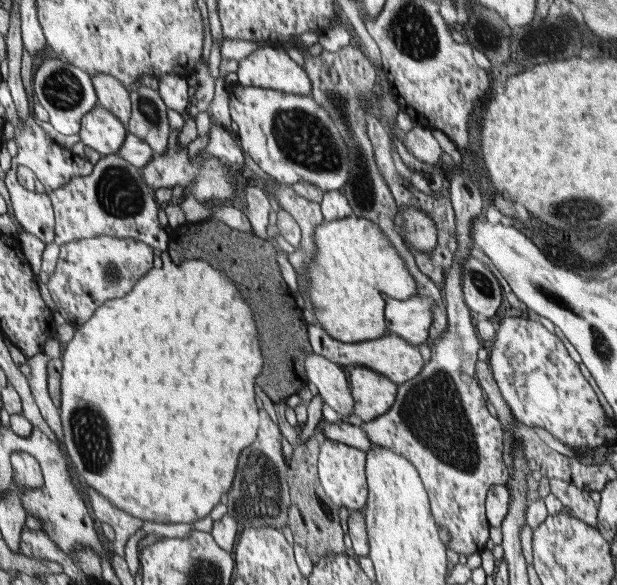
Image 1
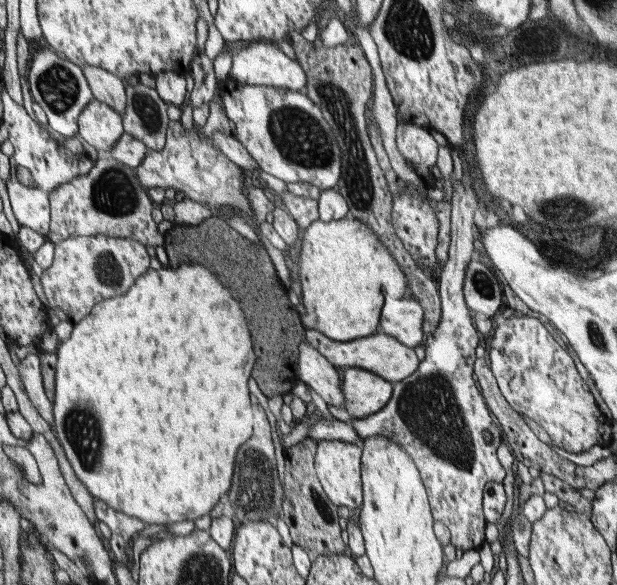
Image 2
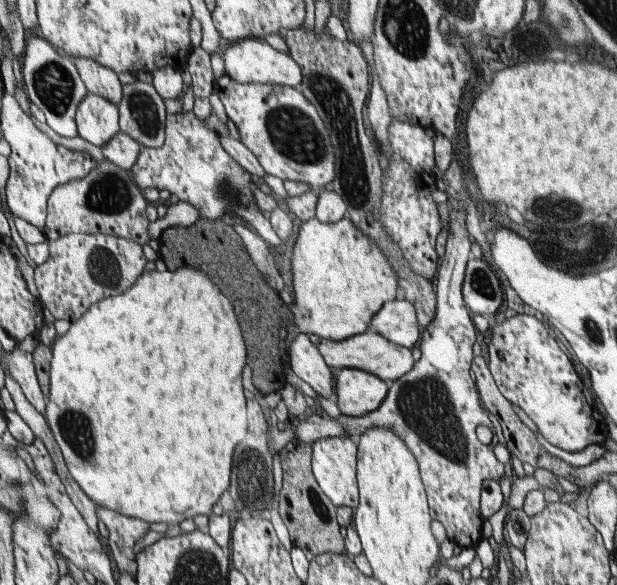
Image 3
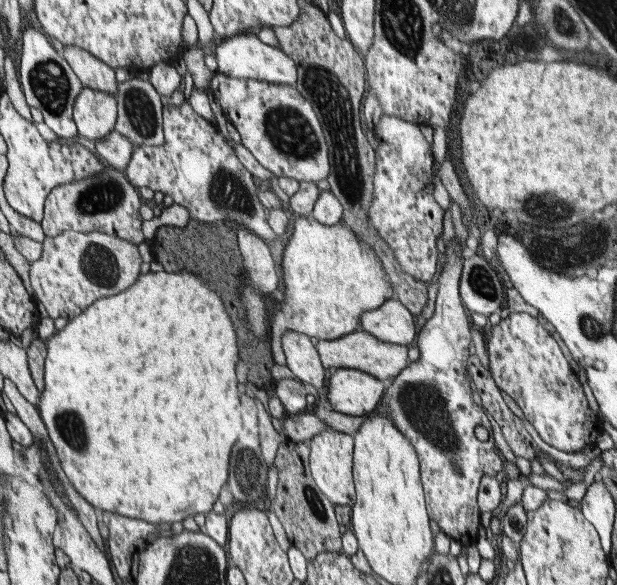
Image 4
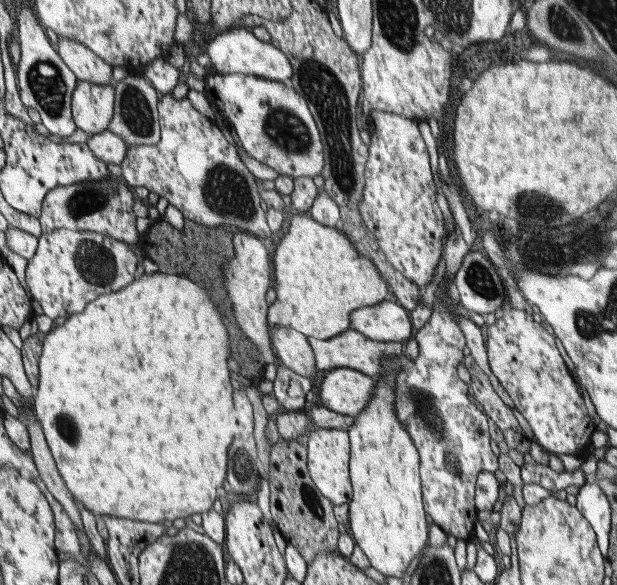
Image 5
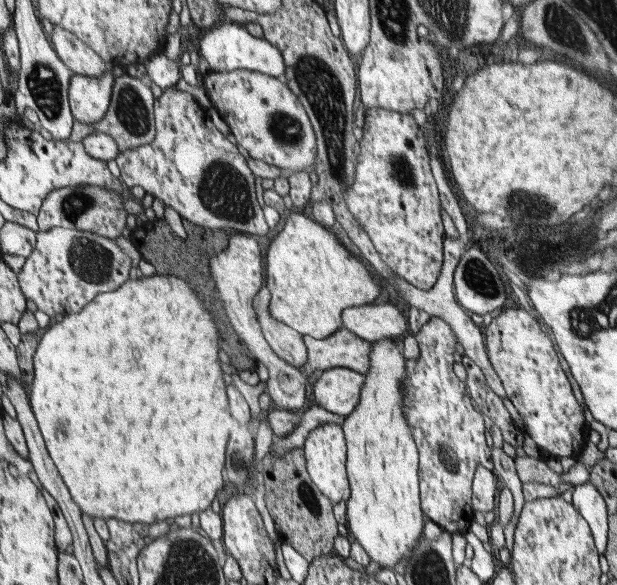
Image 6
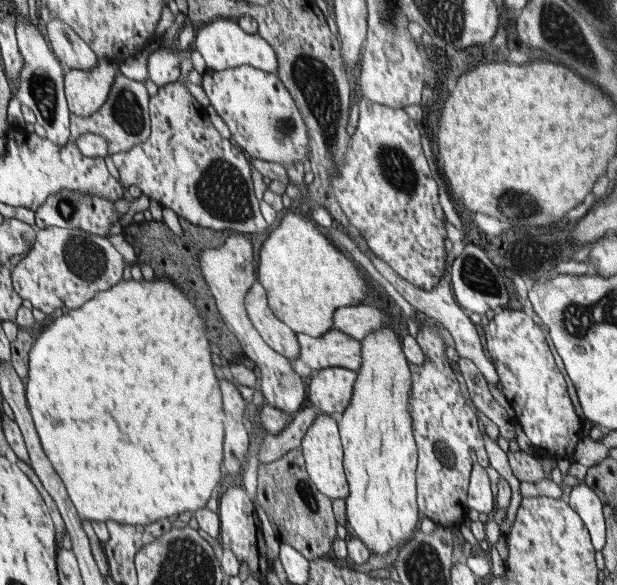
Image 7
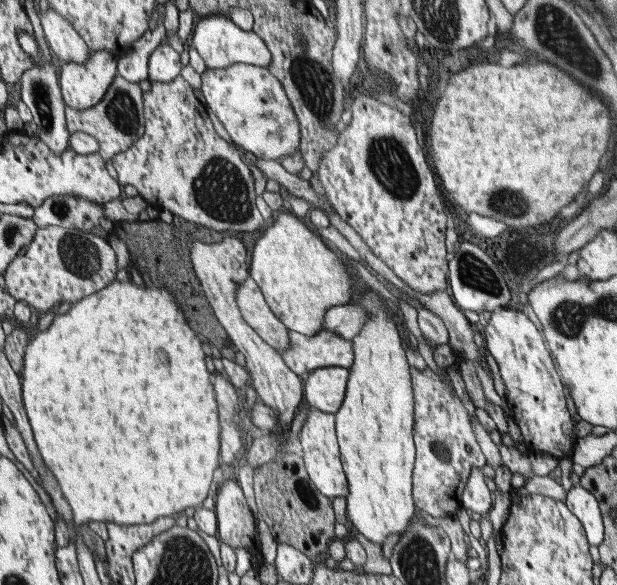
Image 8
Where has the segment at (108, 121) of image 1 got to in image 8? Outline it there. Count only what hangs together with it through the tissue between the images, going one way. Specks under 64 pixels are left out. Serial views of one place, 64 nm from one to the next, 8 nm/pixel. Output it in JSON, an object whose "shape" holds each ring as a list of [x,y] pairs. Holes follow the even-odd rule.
{"shape":[[[89,50],[89,58],[85,62],[67,62],[59,72],[59,94],[63,104],[73,110],[89,110],[103,94],[107,94],[109,86],[115,80],[115,56],[109,50]]]}

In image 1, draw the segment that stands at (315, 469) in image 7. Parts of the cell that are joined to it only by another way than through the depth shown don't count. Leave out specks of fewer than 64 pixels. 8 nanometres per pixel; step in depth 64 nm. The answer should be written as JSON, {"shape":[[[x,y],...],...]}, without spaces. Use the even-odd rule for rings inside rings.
{"shape":[[[321,438],[319,456],[317,456],[317,476],[325,494],[335,506],[347,508],[349,512],[357,512],[367,504],[365,494],[369,494],[369,490],[367,490],[365,462],[367,462],[367,454],[363,450]]]}

